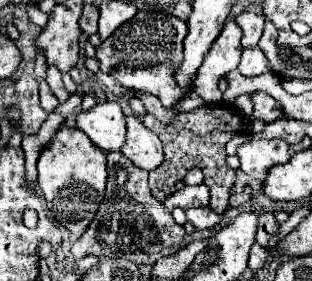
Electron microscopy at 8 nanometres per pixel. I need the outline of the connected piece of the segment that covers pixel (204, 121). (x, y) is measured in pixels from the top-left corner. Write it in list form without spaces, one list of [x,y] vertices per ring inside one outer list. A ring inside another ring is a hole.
[[[210,103],[191,112],[178,114],[170,124],[162,124],[152,114],[146,114],[142,124],[152,130],[164,146],[164,162],[154,172],[150,172],[150,188],[172,188],[186,176],[188,170],[200,168],[204,172],[204,184],[210,188],[210,208],[224,214],[228,208],[230,188],[236,180],[236,172],[226,164],[226,142],[242,132],[248,132],[248,118],[240,112],[232,112],[230,104]]]

